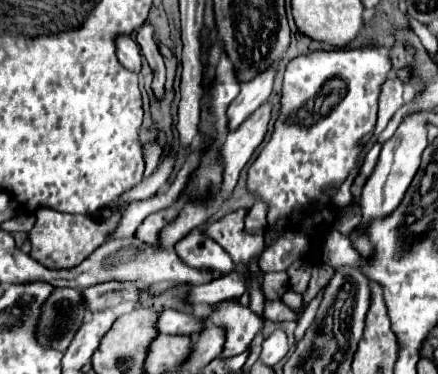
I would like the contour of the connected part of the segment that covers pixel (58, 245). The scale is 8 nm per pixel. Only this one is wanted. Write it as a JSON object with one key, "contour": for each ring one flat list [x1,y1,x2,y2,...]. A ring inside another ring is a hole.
{"contour":[[49,208,35,212,35,226,27,232,31,242,31,258,41,262,47,268,71,268,81,264,97,246,101,246,119,222,121,212,115,212,107,222,95,222,91,216,81,214,63,214]]}

